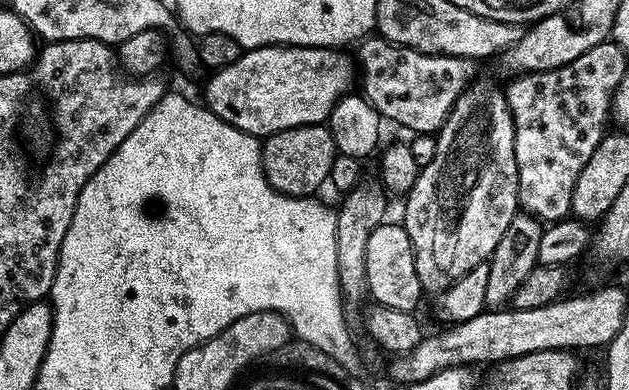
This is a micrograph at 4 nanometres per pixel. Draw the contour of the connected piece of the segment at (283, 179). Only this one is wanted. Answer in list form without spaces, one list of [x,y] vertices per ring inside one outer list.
[[[325,123],[296,126],[273,132],[262,140],[262,172],[277,192],[285,196],[314,196],[317,188],[329,181],[338,147]]]

